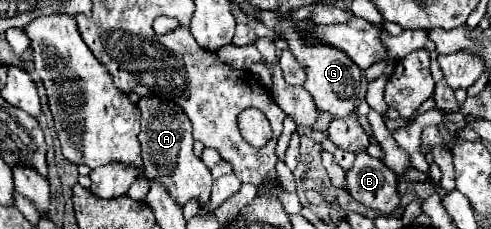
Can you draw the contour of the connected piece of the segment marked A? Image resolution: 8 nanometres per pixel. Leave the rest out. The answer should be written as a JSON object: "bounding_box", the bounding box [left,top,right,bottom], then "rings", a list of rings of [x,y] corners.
{"bounding_box":[138,96,214,206],"rings":[[[156,96],[140,98],[138,108],[142,112],[142,130],[140,130],[138,140],[142,144],[146,176],[166,186],[180,206],[184,206],[192,198],[198,198],[200,204],[204,206],[210,198],[214,178],[210,174],[210,168],[206,168],[204,162],[198,156],[194,156],[192,124],[188,116],[178,106],[174,106],[170,100],[156,98]]]}

